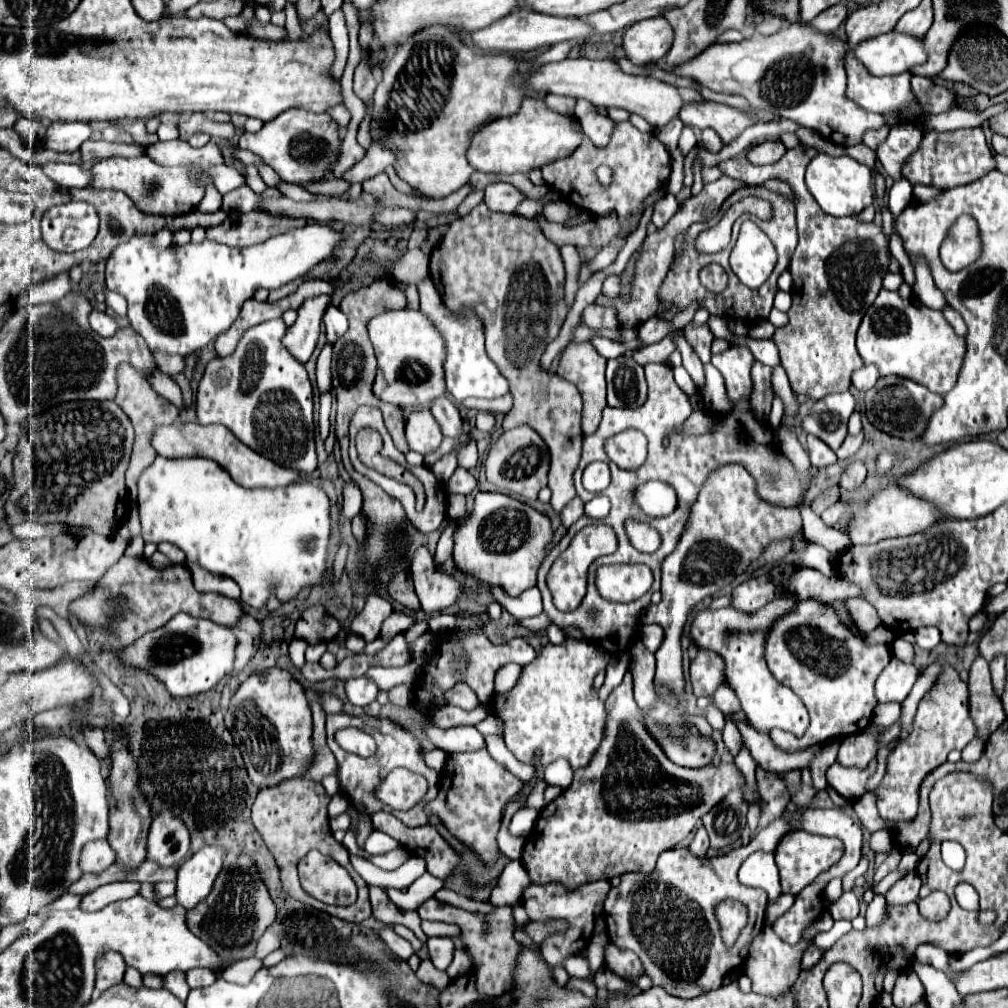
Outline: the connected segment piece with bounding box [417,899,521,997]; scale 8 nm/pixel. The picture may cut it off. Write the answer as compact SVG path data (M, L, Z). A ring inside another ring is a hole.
M429 899L417 909L421 919L429 921L443 921L443 923L453 923L461 929L461 941L465 943L465 949L471 953L473 959L473 975L477 979L477 991L485 997L497 997L513 989L513 973L519 963L521 955L521 943L515 941L515 921L513 921L513 907L495 907L489 915L479 917L477 913L457 909L449 903Z

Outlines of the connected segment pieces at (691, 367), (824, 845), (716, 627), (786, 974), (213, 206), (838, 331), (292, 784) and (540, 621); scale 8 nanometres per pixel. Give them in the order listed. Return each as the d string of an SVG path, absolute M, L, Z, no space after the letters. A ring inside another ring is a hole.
M675 329L675 331L671 331L671 335L675 337L677 349L679 349L681 355L683 355L683 367L689 371L689 375L691 375L691 379L693 379L693 383L695 383L695 389L701 393L701 389L703 389L703 385L705 385L703 363L701 363L699 357L693 353L693 349L689 347L689 343L687 343L687 339L685 339L683 333L679 333L679 331Z
M805 831L787 833L775 849L775 861L779 867L779 879L781 879L783 893L797 895L801 889L811 885L815 881L815 877L819 877L831 865L835 865L841 859L841 855L843 855L843 843L839 839L821 837L821 835L813 835L813 833L805 833Z
M775 599L767 603L759 613L739 613L739 609L703 609L693 621L689 629L689 641L691 645L699 649L715 651L725 661L725 681L735 691L735 695L741 701L743 711L747 713L749 723L761 731L767 733L773 727L779 727L783 731L793 733L795 737L803 737L809 725L809 715L799 697L787 689L785 685L779 685L775 677L771 675L765 653L763 653L763 641L767 637L767 629L771 623L775 623L783 613L791 613L791 609L797 605L795 599Z
M823 913L821 921L817 921L815 925L811 925L811 929L807 929L807 933L803 933L803 941L797 941L795 945L787 945L785 941L781 941L771 927L765 927L755 941L751 943L749 949L749 957L747 957L747 971L745 975L753 981L753 991L759 995L767 995L767 997L781 997L785 993L791 991L793 983L797 981L799 973L801 973L801 957L805 953L805 949L809 945L813 945L813 939L817 933L821 931L829 931L833 927L833 919L829 913Z
M197 175L195 181L205 189L205 197L199 201L199 211L205 211L205 213L213 213L221 207L221 193L215 189L215 185L211 183L211 179L207 175Z
M813 147L789 149L781 161L755 167L745 155L717 163L723 175L741 179L747 185L763 183L769 177L787 181L795 191L799 245L791 257L789 271L793 275L793 305L789 323L775 331L773 341L781 355L791 389L811 399L823 399L829 393L843 393L851 385L851 373L863 367L856 348L856 334L865 309L869 309L881 289L881 279L887 273L889 255L883 229L875 223L861 223L855 217L831 217L821 211L817 201L805 187L805 167L819 151Z
M295 777L295 779L287 779L275 787L265 787L259 791L255 803L253 803L253 823L259 829L267 849L271 851L271 855L275 857L279 871L281 871L281 885L283 889L297 901L307 903L315 909L321 909L329 915L335 915L343 921L351 921L351 923L361 923L367 917L371 917L371 903L367 897L367 883L359 877L359 873L355 873L355 869L349 863L349 857L345 857L345 847L341 843L337 843L329 831L327 825L327 805L329 805L329 795L325 793L323 785L307 779L307 777ZM317 849L323 855L331 855L339 865L343 865L349 875L353 877L357 889L359 889L359 899L355 901L355 905L349 907L335 907L335 905L325 905L319 903L317 899L313 899L311 895L307 895L303 891L303 887L299 885L299 877L297 877L297 861L301 857L307 855L307 851Z
M545 613L537 615L537 617L531 617L531 619L523 619L521 621L525 627L529 627L531 631L539 631L539 629L545 629L549 625L549 617Z

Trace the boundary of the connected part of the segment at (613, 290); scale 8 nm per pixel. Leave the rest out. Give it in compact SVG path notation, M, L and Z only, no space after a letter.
M616 275L606 278L602 287L602 294L609 298L616 298L620 295L620 279Z

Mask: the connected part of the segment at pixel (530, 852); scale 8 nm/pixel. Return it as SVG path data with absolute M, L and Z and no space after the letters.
M627 669L621 685L611 691L605 701L605 709L607 729L599 749L583 769L575 771L573 783L539 811L539 819L535 821L531 835L526 838L521 861L533 883L561 883L567 891L571 891L577 889L577 885L597 879L613 879L629 871L651 873L659 853L673 849L679 841L683 841L693 831L695 823L731 789L741 787L747 801L755 803L751 789L745 785L743 775L733 763L687 769L667 759L663 749L659 749L659 743L643 725L643 715L633 699L631 669Z

